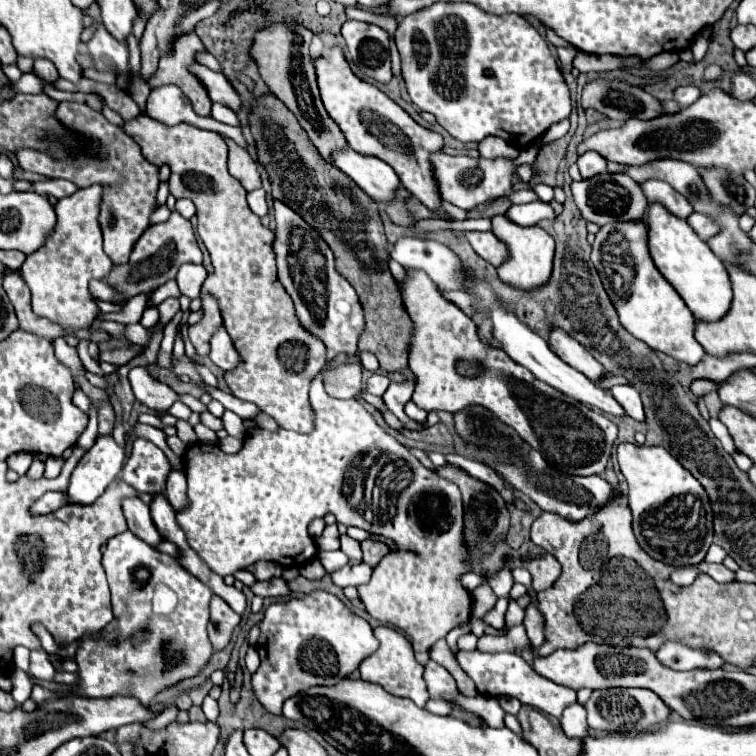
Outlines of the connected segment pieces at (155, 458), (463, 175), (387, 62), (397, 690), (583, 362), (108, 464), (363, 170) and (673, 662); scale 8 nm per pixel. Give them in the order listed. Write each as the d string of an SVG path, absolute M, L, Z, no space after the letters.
M139 437L133 443L129 461L121 471L121 479L129 483L137 493L163 493L171 465L165 453L151 441Z
M441 151L431 155L431 165L433 165L433 175L437 181L441 201L449 201L451 205L457 205L459 209L475 209L479 205L485 205L489 201L503 197L505 193L511 191L511 175L515 173L513 161L507 161L507 159L489 161L489 159L481 157L479 165L475 169L475 159L451 157Z
M347 21L341 33L347 43L351 61L355 63L355 69L361 69L367 79L373 79L377 83L389 83L393 77L389 35L381 27L361 21Z
M377 627L375 637L379 639L379 649L361 663L361 667L359 667L361 679L381 685L391 695L407 697L417 707L425 707L425 703L431 699L431 695L429 695L425 679L423 679L423 665L417 663L411 643L391 627Z
M551 329L551 335L549 335L547 343L549 343L549 349L559 355L561 361L571 365L579 373L585 373L585 377L589 377L591 381L597 383L603 377L603 373L605 373L603 365L587 351L585 345L575 341L563 329Z
M111 435L97 439L71 473L69 487L65 489L67 503L91 505L119 475L123 461L125 447L117 445Z
M343 147L331 153L331 161L335 167L347 173L379 205L395 199L399 177L379 157L373 157L373 155L369 157L369 155L353 151L351 147Z
M667 641L657 649L657 659L675 671L721 669L725 661L711 649L695 649L677 641Z

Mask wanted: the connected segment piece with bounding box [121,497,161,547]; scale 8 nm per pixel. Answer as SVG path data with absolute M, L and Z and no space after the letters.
M127 497L121 501L123 515L127 519L127 527L131 529L133 535L155 547L161 543L161 535L157 533L151 517L149 517L149 505L145 505L139 497Z

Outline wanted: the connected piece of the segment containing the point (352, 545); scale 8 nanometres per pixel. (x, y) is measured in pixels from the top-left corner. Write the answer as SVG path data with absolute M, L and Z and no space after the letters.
M341 535L341 551L343 551L349 559L361 559L361 547L359 547L359 541L351 539L349 535Z

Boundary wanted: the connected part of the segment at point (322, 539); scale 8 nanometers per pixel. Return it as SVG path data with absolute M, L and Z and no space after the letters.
M337 523L327 525L322 535L316 539L318 552L335 551L340 548L340 533Z

